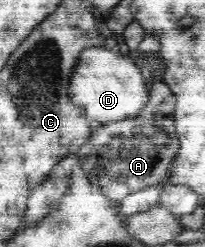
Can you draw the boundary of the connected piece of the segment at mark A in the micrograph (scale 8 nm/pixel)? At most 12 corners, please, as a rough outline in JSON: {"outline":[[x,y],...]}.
{"outline":[[151,75],[151,101],[108,122],[77,154],[111,204],[172,181],[175,95]]}

